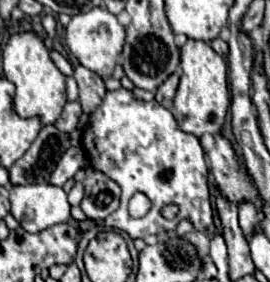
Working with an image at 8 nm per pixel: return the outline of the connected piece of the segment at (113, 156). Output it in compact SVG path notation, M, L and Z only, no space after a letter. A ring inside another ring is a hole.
M125 88L107 92L103 104L89 118L89 126L83 134L83 148L93 168L107 174L123 190L121 206L103 220L105 228L123 230L131 238L143 238L147 234L157 234L159 230L175 230L183 218L189 218L195 230L201 232L213 224L207 182L209 168L205 164L199 138L183 132L177 126L175 116L155 100L137 100L133 98L133 92ZM135 192L143 192L151 200L151 212L139 220L133 220L127 212L127 202ZM165 204L179 206L179 214L173 220L165 220L161 216L161 208Z

